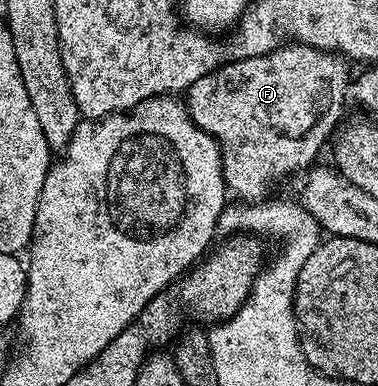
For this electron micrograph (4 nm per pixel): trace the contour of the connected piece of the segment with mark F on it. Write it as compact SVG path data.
M285 42L262 56L222 64L217 71L199 78L199 82L189 88L183 103L195 126L211 134L220 144L225 186L232 195L234 192L239 199L249 200L245 202L264 201L270 195L269 184L292 172L304 173L318 159L321 147L328 142L329 135L331 140L342 123L341 111L350 95L349 67L350 61L338 53L322 52L310 44Z

